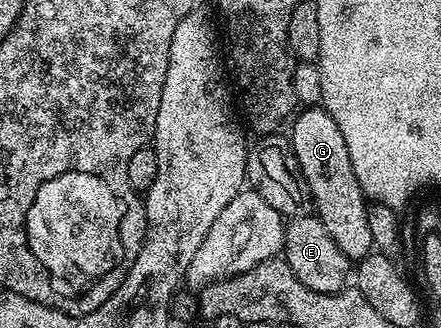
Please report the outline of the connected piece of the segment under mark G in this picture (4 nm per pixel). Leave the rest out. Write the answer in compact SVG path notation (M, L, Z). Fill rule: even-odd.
M322 108L300 109L290 126L291 147L297 156L297 164L301 164L303 179L307 181L310 201L315 201L314 217L325 224L325 232L329 232L330 238L337 243L337 248L341 248L341 252L345 252L347 258L364 258L373 250L373 235L369 233L367 215L369 202L353 172L353 164L349 164L349 148L345 148L345 136L341 136L341 128L337 128L333 116L329 116L329 112Z

